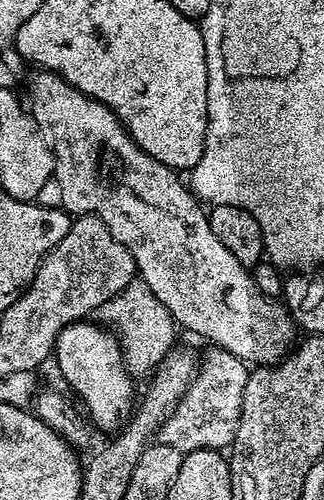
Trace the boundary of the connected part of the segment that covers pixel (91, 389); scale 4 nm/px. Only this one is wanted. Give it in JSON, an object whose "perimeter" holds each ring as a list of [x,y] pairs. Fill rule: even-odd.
{"perimeter":[[[79,321],[65,327],[55,341],[52,355],[58,361],[58,372],[65,377],[67,386],[73,388],[86,402],[92,423],[94,418],[93,426],[110,431],[113,427],[121,428],[135,406],[135,380],[124,366],[117,338],[107,328],[91,323]]]}

